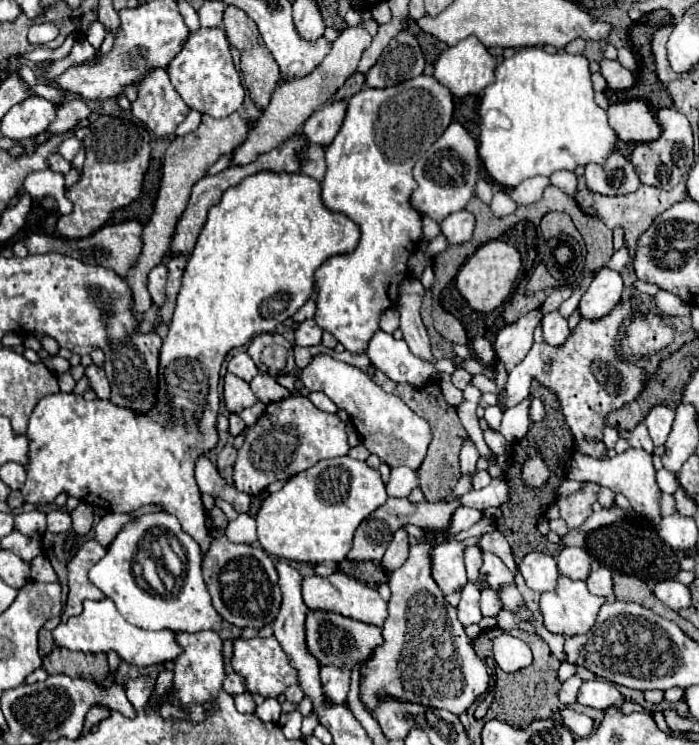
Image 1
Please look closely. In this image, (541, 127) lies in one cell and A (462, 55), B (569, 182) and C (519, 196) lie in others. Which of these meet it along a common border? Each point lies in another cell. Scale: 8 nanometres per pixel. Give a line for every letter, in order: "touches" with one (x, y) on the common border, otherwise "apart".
A: touches (494, 78)
B: touches (560, 170)
C: touches (529, 178)

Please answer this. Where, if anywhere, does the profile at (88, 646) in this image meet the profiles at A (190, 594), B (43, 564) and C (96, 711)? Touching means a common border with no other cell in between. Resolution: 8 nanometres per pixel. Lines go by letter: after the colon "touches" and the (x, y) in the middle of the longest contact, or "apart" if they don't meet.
A: touches (134, 624)
B: apart
C: apart

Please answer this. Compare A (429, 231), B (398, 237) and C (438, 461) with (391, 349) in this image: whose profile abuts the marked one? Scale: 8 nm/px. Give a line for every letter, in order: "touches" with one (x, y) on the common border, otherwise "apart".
A: apart
B: touches (369, 339)
C: touches (401, 381)

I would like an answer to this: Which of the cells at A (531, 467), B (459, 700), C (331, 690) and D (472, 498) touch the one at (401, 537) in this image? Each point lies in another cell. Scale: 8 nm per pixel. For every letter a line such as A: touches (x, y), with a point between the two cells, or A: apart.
A: apart
B: touches (405, 561)
C: apart
D: apart

